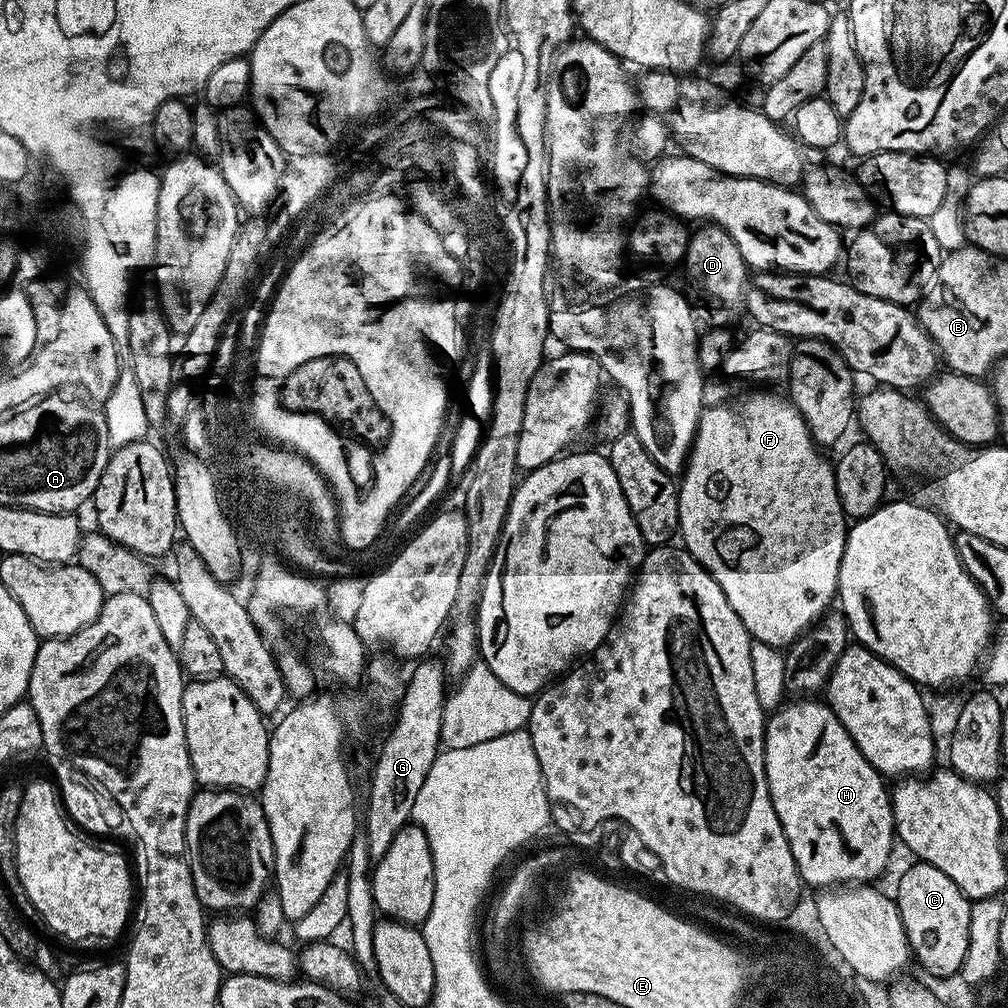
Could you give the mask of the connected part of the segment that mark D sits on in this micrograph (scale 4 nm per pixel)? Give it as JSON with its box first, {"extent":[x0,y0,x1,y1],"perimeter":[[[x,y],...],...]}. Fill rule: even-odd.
{"extent":[683,223,750,326],"perimeter":[[[705,223],[697,232],[693,231],[688,237],[688,249],[684,255],[683,267],[688,267],[688,280],[696,287],[700,300],[704,303],[704,312],[708,315],[709,325],[728,326],[739,318],[745,307],[745,289],[750,280],[750,272],[744,263],[742,254],[726,234],[716,224]]]}

